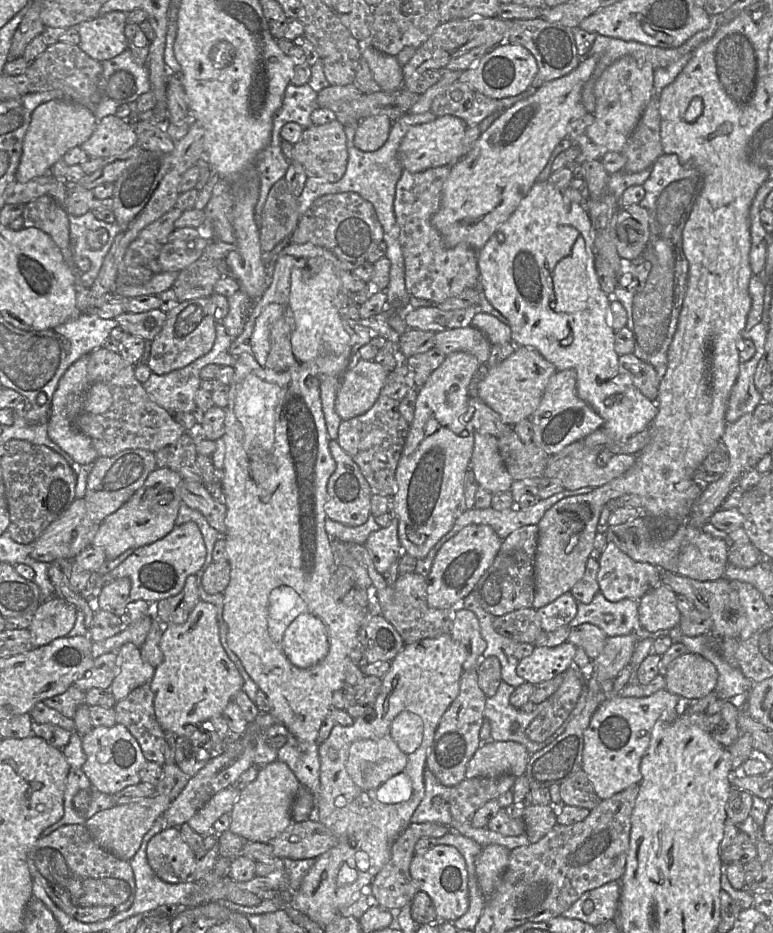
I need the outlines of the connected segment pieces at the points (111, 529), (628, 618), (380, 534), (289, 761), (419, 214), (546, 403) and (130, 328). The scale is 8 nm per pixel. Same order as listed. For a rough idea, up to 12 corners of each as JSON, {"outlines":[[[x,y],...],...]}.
{"outlines":[[[157,467],[101,522],[92,545],[113,560],[176,526],[182,480]],[[601,592],[577,602],[568,627],[596,625],[608,637],[667,635],[642,627],[637,600],[610,602]],[[397,517],[364,545],[383,574],[402,553]],[[281,723],[258,735],[282,735],[287,742],[277,752],[315,798],[320,793],[318,742],[297,740]],[[452,166],[403,170],[393,204],[406,290],[435,305],[480,278],[431,223]],[[574,369],[556,371],[529,419],[548,455],[604,420],[577,395]],[[126,312],[115,320],[128,334],[152,342],[167,313]]]}

